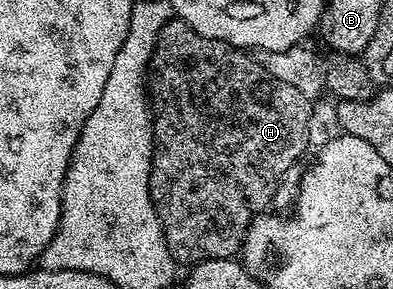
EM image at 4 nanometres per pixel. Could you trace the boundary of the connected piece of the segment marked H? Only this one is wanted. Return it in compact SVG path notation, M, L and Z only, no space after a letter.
M174 18L170 28L163 33L158 56L154 56L154 104L158 104L158 158L155 171L150 176L150 193L175 265L193 266L209 260L228 260L237 257L246 240L246 231L250 229L250 223L255 216L265 213L271 207L274 193L286 178L286 171L295 167L299 163L297 160L306 152L306 143L310 140L311 100L300 94L296 86L288 86L288 82L272 78L272 74L268 74L268 70L264 70L264 66L260 66L260 62L256 62L249 51L233 48L231 44L207 36L198 39L190 29L180 25L179 19Z

